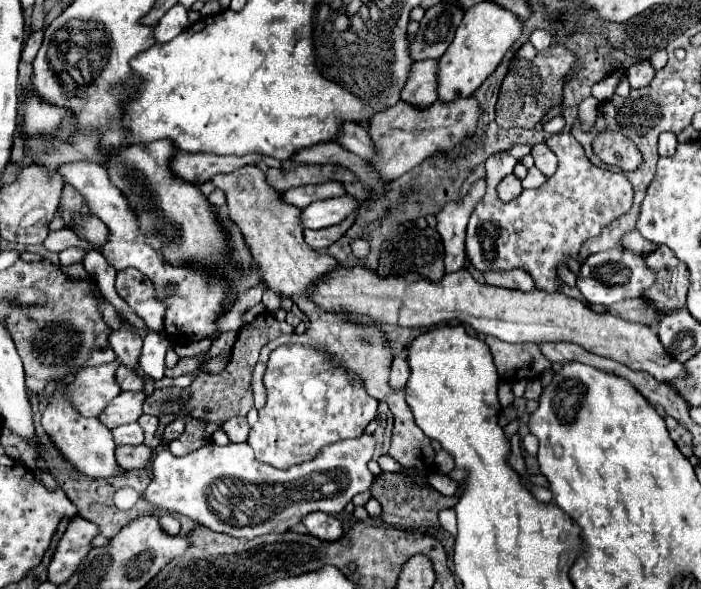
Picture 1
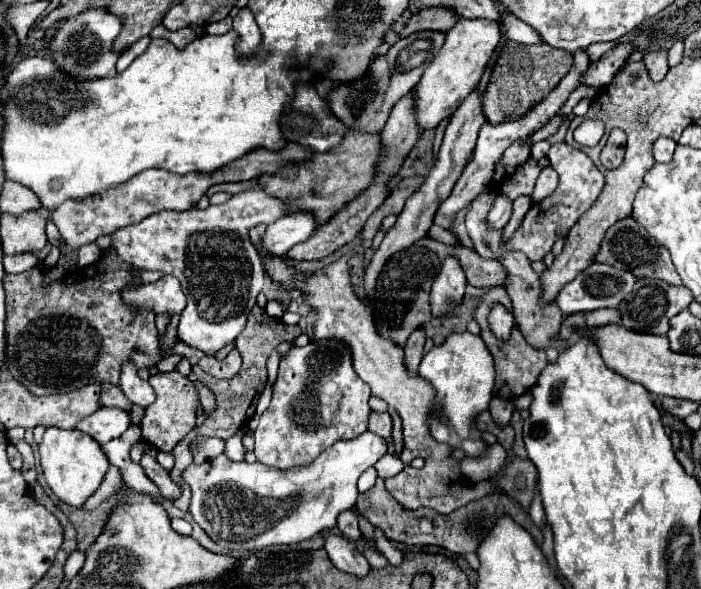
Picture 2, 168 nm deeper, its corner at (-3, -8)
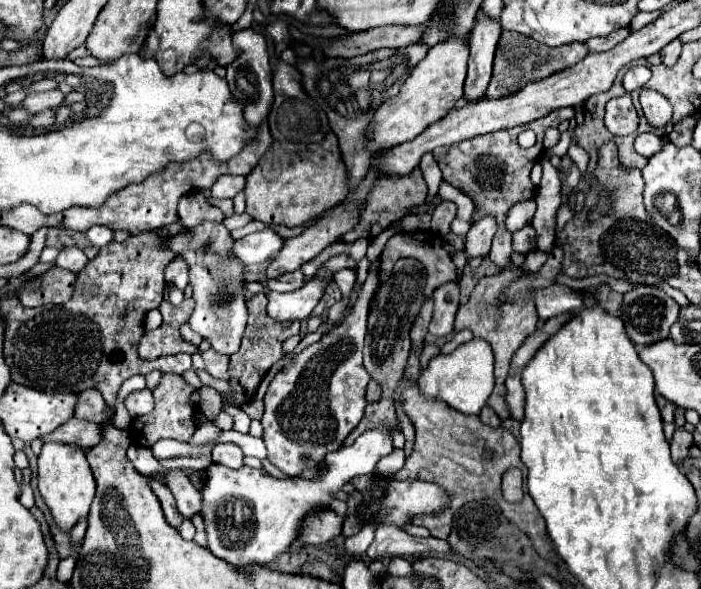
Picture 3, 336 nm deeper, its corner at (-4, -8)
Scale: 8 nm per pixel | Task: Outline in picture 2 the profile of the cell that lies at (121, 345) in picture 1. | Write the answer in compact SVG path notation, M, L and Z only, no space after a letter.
M126 363L126 365L122 367L122 377L120 377L118 387L122 389L122 393L128 397L128 401L130 401L132 405L148 407L148 405L154 401L154 393L152 393L152 389L150 389L150 385L136 375L134 365L130 365L130 363Z

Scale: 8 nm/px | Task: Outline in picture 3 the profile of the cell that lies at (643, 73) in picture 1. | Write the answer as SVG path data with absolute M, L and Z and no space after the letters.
M677 39L677 41L671 41L669 45L665 45L665 49L661 49L661 63L665 65L665 67L671 67L671 65L675 65L677 63L677 59L679 59L679 53L681 53L681 41Z

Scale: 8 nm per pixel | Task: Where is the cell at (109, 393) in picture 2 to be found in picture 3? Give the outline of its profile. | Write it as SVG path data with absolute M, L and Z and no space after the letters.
M87 389L87 391L79 393L79 403L77 403L75 417L95 421L95 423L105 423L113 417L113 411L97 389Z

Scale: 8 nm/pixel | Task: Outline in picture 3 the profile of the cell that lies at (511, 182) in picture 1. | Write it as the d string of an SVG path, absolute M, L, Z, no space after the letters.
M493 215L479 219L467 233L467 241L465 241L467 255L469 257L487 255L491 249L491 241L493 241L495 233L497 233L497 221Z

